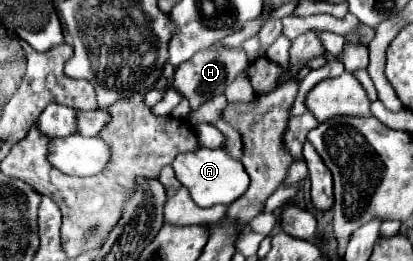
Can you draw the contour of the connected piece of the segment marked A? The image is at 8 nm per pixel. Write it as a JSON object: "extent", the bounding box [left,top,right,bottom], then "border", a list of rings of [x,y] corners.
{"extent":[172,149,250,207],"border":[[[198,149],[196,153],[178,153],[178,157],[172,161],[172,169],[176,173],[176,179],[190,191],[192,199],[200,207],[212,207],[212,205],[230,205],[236,201],[250,185],[250,177],[244,169],[244,165],[232,157],[228,157],[222,149]]]}

